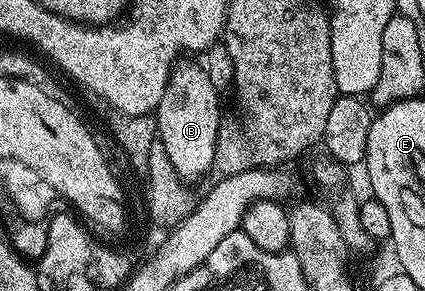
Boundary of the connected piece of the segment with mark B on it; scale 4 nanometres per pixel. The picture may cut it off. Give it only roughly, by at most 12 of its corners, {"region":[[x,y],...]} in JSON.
{"region":[[180,62],[154,112],[184,181],[215,166],[220,88]]}

